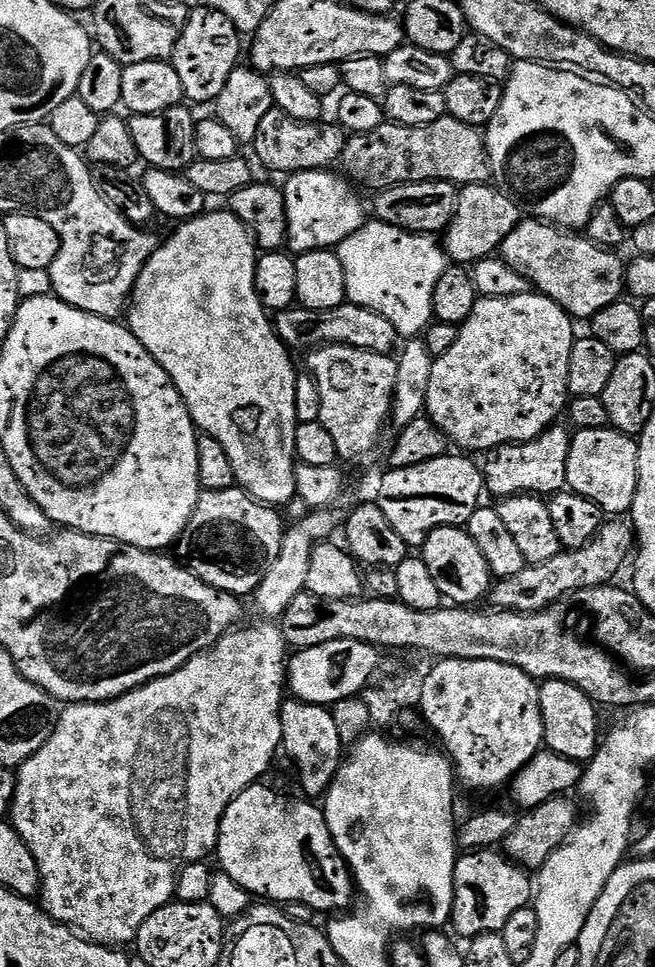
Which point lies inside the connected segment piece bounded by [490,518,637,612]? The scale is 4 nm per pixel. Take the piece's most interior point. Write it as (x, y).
(536, 587)

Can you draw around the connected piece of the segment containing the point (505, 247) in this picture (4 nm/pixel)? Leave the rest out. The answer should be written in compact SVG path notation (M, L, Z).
M535 218L521 219L519 226L500 243L498 256L510 270L522 274L541 296L558 302L577 321L591 321L598 310L606 310L606 306L621 299L626 292L626 264L616 257L619 255L613 249L598 246L587 235Z

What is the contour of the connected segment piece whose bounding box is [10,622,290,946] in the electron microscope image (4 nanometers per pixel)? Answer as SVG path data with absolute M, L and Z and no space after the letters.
M279 623L252 624L249 628L237 626L223 636L212 648L192 656L190 662L162 678L152 680L141 688L127 692L116 700L105 700L102 704L70 704L56 719L54 730L47 742L35 752L27 762L20 765L15 773L16 789L12 794L10 823L19 834L22 842L34 854L38 862L40 890L38 903L45 914L76 929L89 940L109 946L131 945L136 939L136 931L158 909L173 903L176 895L176 877L186 864L199 864L207 861L216 851L222 814L226 806L242 794L250 785L263 781L276 752L281 751L282 718L280 706L286 699L286 665L290 659L290 645L284 640L284 632Z

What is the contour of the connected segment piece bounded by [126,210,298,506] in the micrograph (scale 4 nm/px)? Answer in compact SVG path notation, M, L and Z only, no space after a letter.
M206 210L193 220L183 221L177 227L180 229L157 247L126 305L126 326L164 367L197 429L222 442L234 465L237 485L261 504L281 506L297 499L294 390L298 369L292 365L293 353L278 338L275 323L256 293L256 242L231 210L223 211Z

